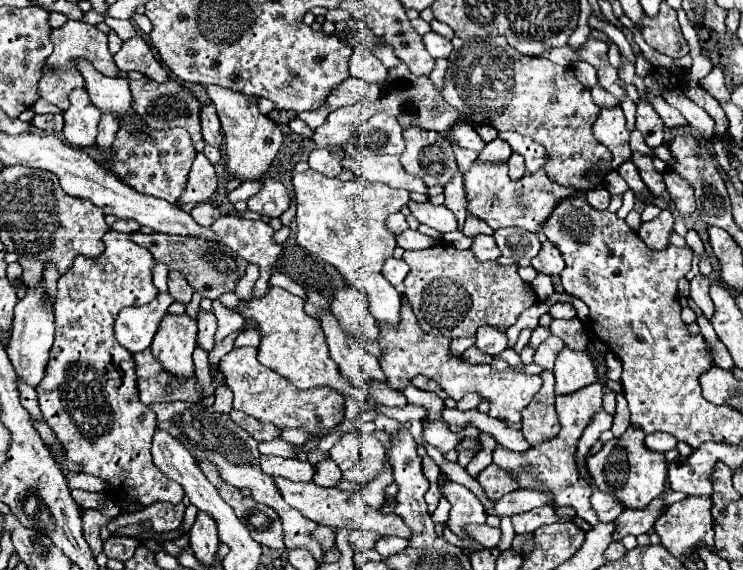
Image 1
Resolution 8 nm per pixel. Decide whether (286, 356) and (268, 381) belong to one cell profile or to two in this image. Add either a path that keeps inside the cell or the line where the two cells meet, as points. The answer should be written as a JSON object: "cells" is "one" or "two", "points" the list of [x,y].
{"cells":"two","points":[[258,349],[259,362],[263,366],[270,368],[270,371],[278,372],[301,390],[313,388]]}

